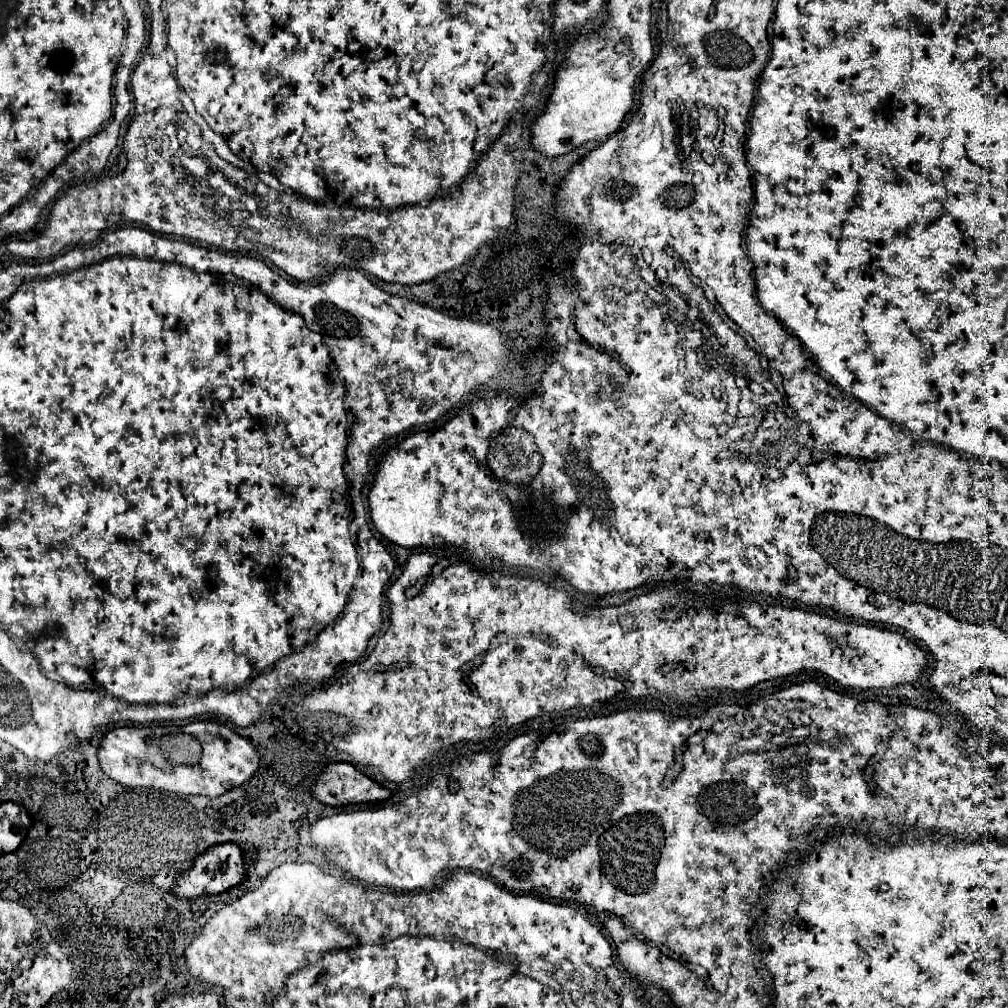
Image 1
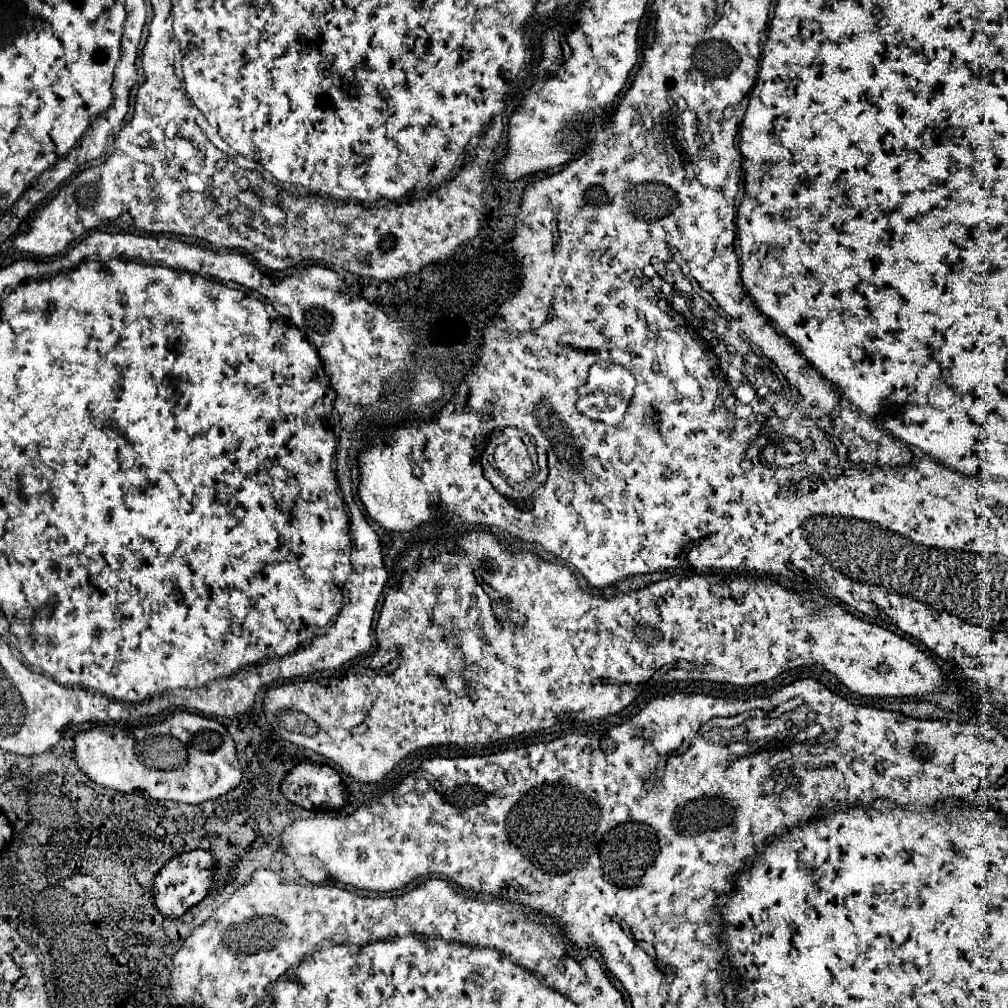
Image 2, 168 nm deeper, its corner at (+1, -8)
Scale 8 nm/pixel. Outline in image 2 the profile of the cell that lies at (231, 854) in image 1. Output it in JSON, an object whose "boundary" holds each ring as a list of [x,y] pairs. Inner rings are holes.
{"boundary":[[[192,850],[192,852],[184,852],[176,858],[172,858],[154,878],[154,888],[152,888],[152,896],[154,896],[154,906],[160,910],[162,916],[168,918],[180,918],[184,916],[184,912],[188,908],[192,908],[194,904],[198,904],[210,890],[210,880],[212,880],[212,854],[204,852],[204,850]]]}

